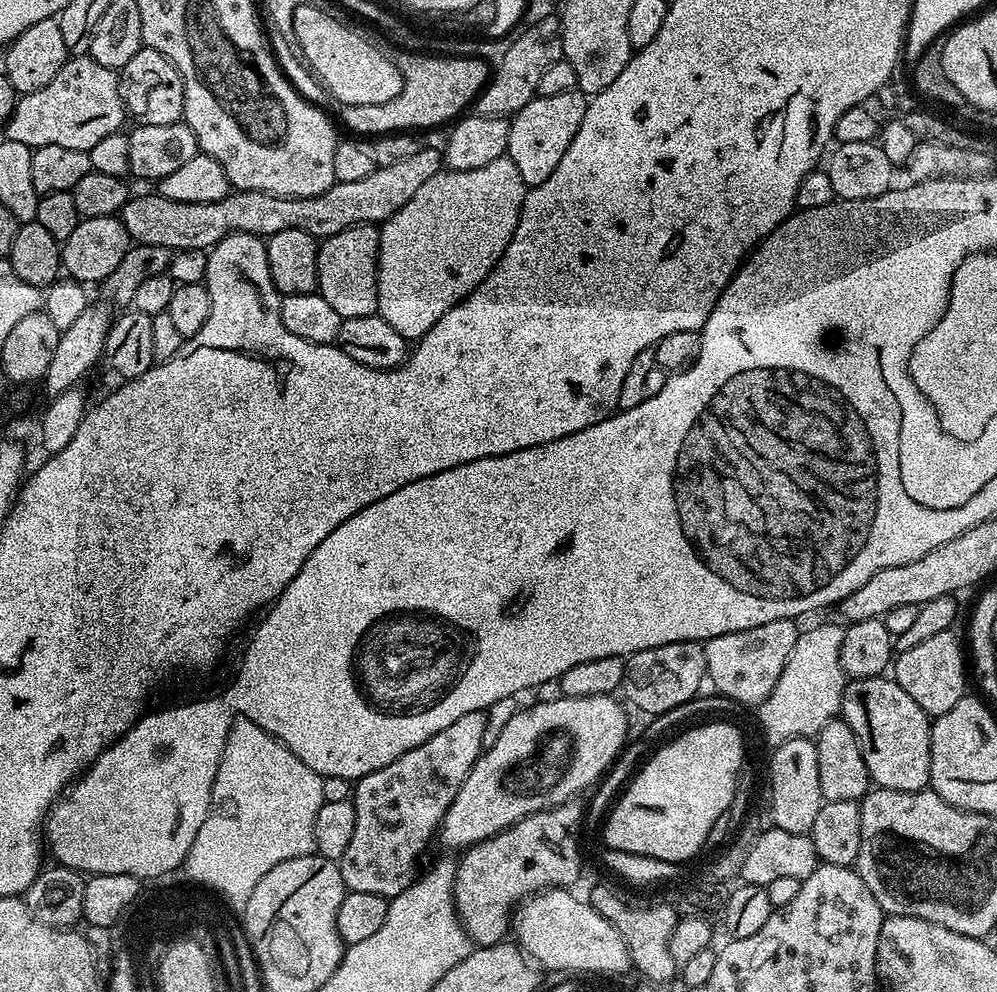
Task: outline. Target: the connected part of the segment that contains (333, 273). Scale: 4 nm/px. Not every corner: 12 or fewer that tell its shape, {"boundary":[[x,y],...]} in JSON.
{"boundary":[[380,228],[319,241],[316,287],[343,319],[377,314]]}

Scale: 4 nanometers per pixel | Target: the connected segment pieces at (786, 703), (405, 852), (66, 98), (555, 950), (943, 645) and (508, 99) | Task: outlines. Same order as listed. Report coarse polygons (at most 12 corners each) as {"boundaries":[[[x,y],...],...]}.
{"boundaries":[[[801,631],[757,709],[769,747],[839,713],[839,645]],[[484,712],[355,781],[347,891],[417,879],[466,774]],[[72,56],[7,139],[88,152],[125,127],[117,69]],[[546,888],[514,912],[541,969],[625,973],[628,947],[587,899]],[[949,630],[894,660],[894,679],[929,717],[966,695],[966,652]],[[559,15],[512,36],[474,101],[508,118],[562,59]]]}

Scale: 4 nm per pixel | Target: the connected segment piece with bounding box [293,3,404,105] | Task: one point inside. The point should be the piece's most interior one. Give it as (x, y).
(355, 72)

